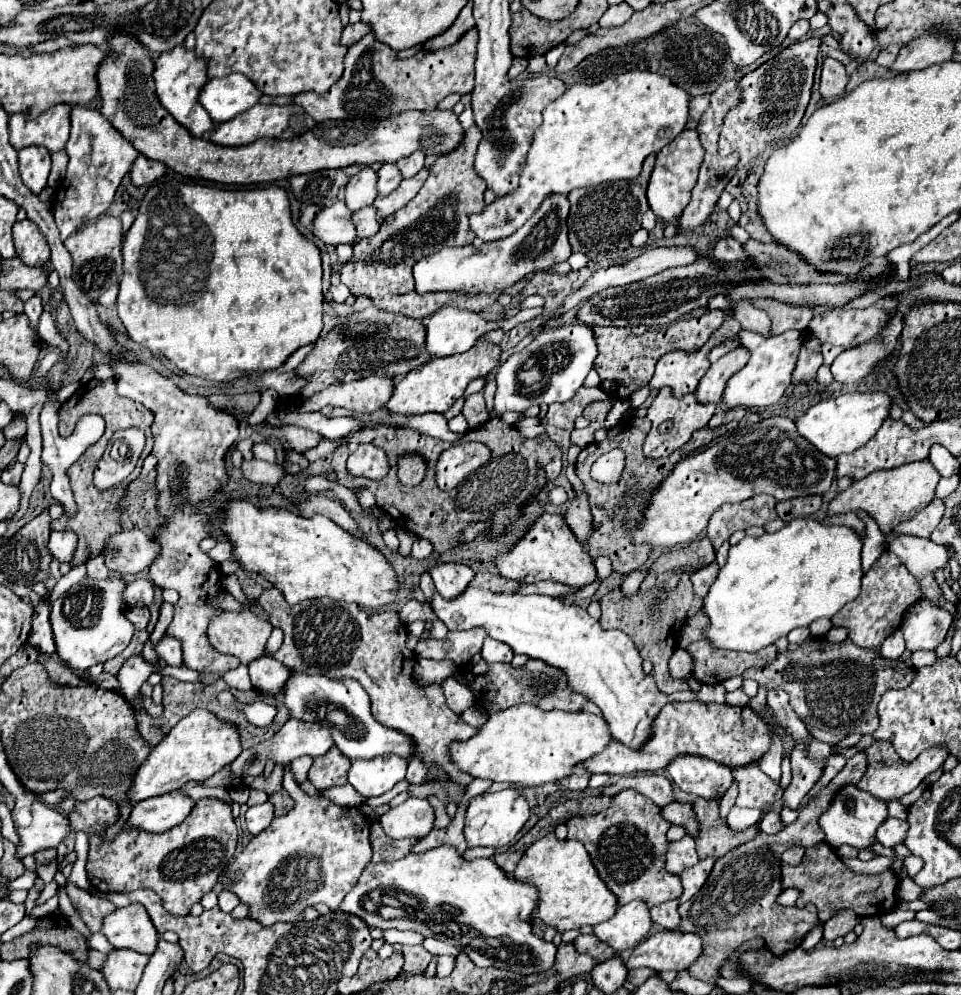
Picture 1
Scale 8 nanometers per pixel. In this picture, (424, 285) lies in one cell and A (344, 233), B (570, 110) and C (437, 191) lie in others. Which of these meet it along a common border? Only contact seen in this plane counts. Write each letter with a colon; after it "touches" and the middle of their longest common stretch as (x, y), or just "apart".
A: apart
B: touches (528, 218)
C: touches (429, 255)

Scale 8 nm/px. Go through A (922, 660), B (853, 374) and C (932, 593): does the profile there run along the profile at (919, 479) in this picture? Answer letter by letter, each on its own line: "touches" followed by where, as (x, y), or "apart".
A: apart
B: apart
C: apart

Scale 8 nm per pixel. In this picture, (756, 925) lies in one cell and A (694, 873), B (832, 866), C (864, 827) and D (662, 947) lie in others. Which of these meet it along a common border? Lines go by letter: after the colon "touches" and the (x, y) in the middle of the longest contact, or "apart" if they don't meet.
A: touches (702, 886)
B: touches (814, 907)
C: touches (828, 808)
D: touches (701, 944)

